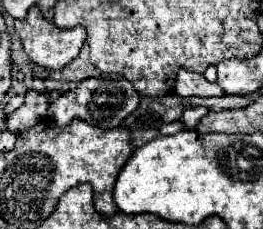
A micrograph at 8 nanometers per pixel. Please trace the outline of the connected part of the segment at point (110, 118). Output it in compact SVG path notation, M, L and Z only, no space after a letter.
M119 75L119 79L101 79L101 77L91 77L79 83L75 89L63 93L55 103L49 105L49 117L59 125L65 127L73 119L81 119L89 125L101 127L101 129L115 129L123 123L127 115L135 111L139 105L139 95L133 89L131 83L127 83L125 77Z

